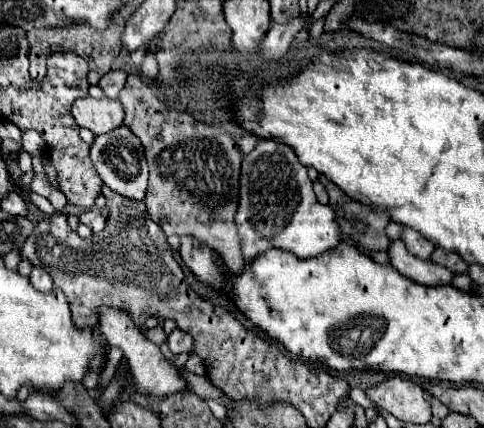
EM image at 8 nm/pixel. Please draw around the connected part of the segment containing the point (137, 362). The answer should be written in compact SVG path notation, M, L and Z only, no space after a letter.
M103 307L101 317L99 317L99 329L103 331L107 345L109 347L119 347L125 355L125 359L129 361L129 367L133 371L133 379L137 383L137 389L141 393L153 393L153 395L173 395L177 391L185 389L185 381L179 377L179 371L175 369L175 365L163 357L163 353L159 351L157 345L153 345L151 341L147 341L141 333L139 327L133 325L133 321L129 319L129 315L123 315L117 309L109 309Z

